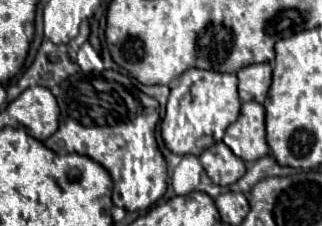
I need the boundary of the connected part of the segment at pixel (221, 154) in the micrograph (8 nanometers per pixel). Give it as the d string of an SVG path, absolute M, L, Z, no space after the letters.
M222 141L208 147L198 159L216 185L232 185L246 173L246 163L232 155L232 151Z

